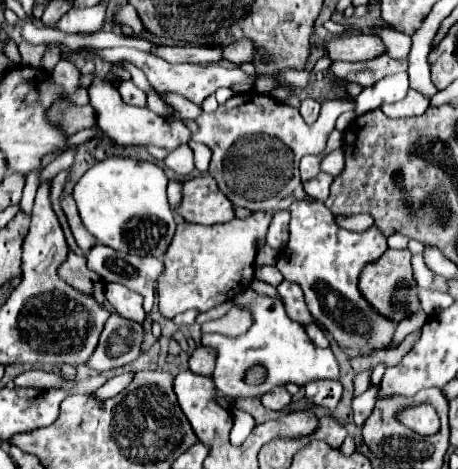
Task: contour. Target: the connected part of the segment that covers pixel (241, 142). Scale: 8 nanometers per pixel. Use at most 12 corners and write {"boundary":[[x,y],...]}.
{"boundary":[[244,92],[196,118],[232,204],[290,208],[300,158],[326,148],[353,100],[298,108]]}

